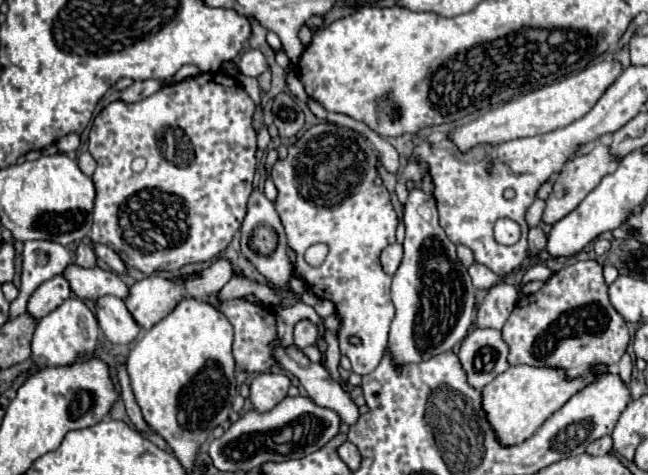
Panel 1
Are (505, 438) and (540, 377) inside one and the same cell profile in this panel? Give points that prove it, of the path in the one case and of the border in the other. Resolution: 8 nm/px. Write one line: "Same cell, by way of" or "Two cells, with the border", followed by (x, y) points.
Same cell, by way of (505, 437)

